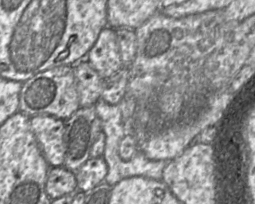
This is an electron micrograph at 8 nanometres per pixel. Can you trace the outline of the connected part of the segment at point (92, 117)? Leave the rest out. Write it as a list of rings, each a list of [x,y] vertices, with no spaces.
[[[94,106],[78,108],[65,120],[63,166],[75,173],[89,158],[91,147],[101,131]]]

